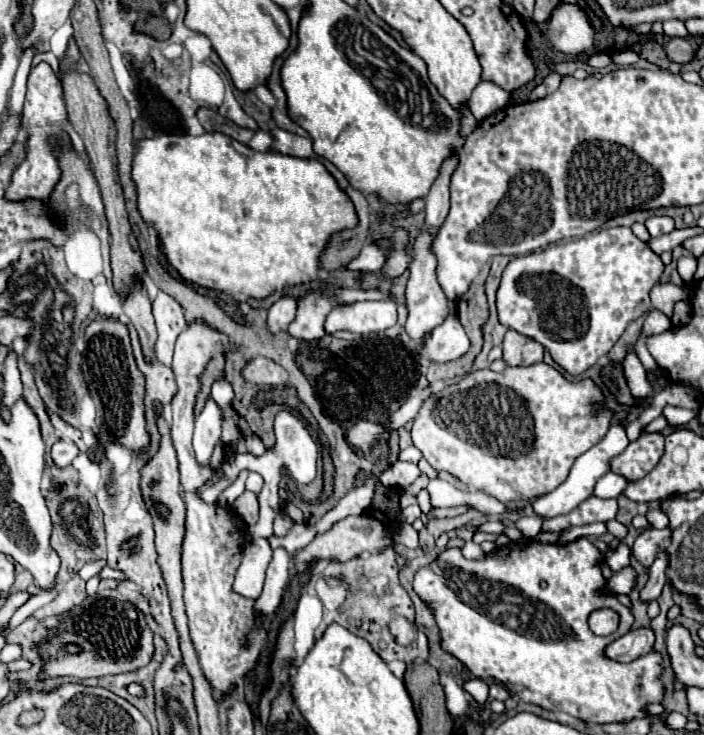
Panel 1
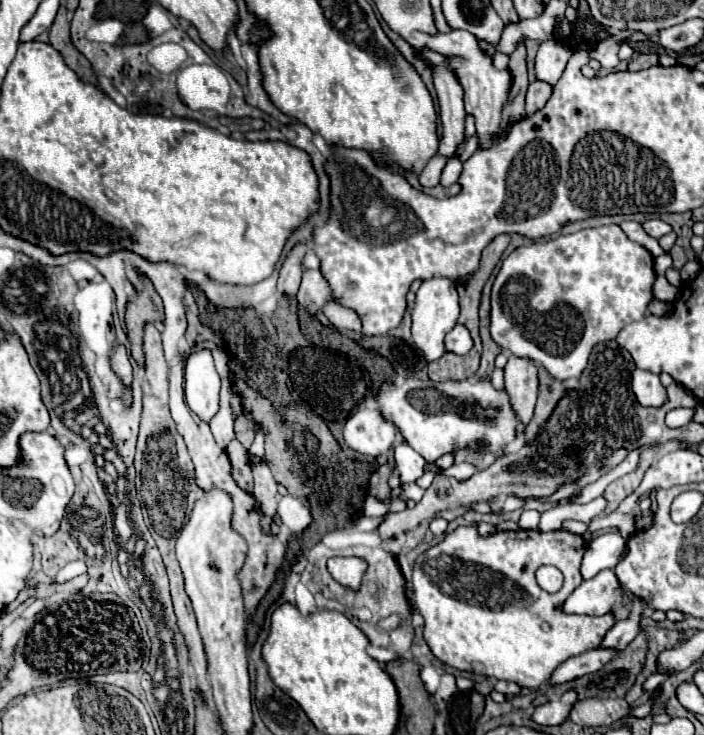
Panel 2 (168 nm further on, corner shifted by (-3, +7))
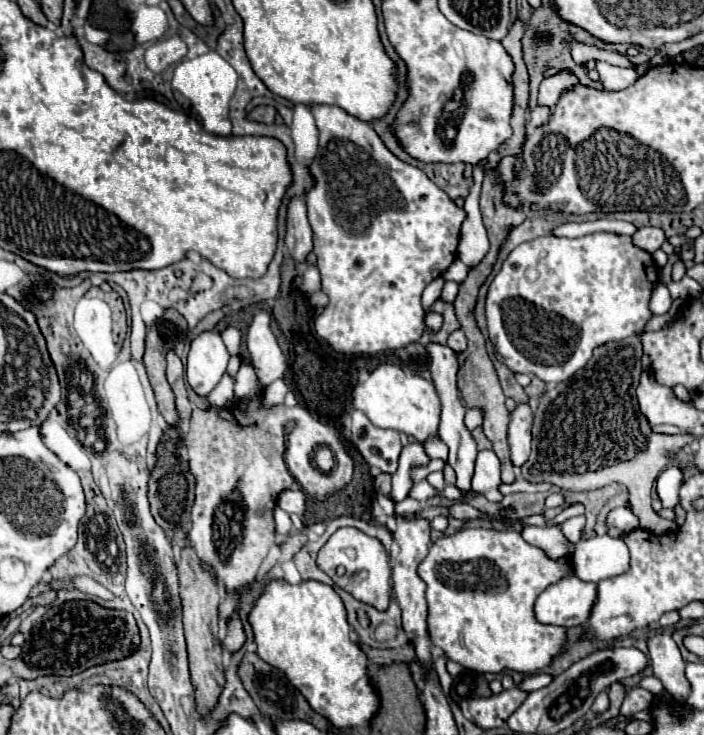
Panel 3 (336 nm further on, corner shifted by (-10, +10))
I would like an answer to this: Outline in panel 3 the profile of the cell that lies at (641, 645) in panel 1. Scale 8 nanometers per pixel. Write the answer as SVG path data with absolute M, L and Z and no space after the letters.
M536 674L536 676L528 676L528 678L524 678L522 684L520 684L520 688L522 688L522 690L528 690L528 692L532 692L532 690L540 690L540 688L548 686L552 680L554 680L552 674Z

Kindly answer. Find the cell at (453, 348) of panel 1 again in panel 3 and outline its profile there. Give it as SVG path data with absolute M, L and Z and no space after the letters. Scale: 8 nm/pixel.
M456 330L456 332L452 332L452 334L448 336L448 346L450 346L454 352L462 352L462 350L466 350L466 346L468 346L468 340L466 340L464 332L462 332L462 330Z

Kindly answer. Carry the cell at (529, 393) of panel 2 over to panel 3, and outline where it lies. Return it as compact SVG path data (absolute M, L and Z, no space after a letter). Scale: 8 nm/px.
M528 402L516 404L514 412L510 414L510 428L508 428L508 444L512 452L514 466L522 466L530 454L530 428L532 428L532 408Z

